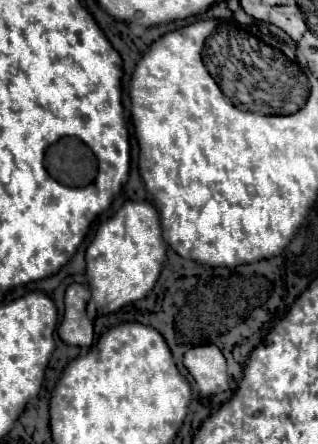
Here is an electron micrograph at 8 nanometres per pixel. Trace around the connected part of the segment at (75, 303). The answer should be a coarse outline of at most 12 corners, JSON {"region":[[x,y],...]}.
{"region":[[83,284],[65,292],[65,316],[57,330],[65,344],[91,346],[87,318],[91,294]]}

